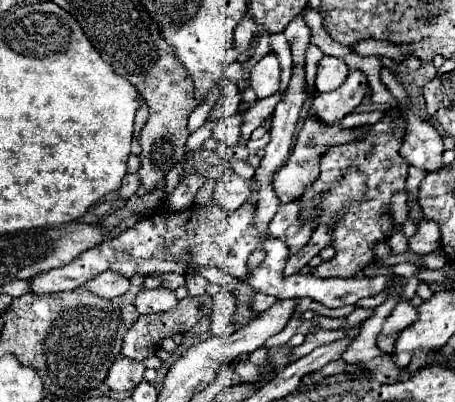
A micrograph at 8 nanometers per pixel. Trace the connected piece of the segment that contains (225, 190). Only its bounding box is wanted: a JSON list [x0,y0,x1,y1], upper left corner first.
[214,174,252,210]

